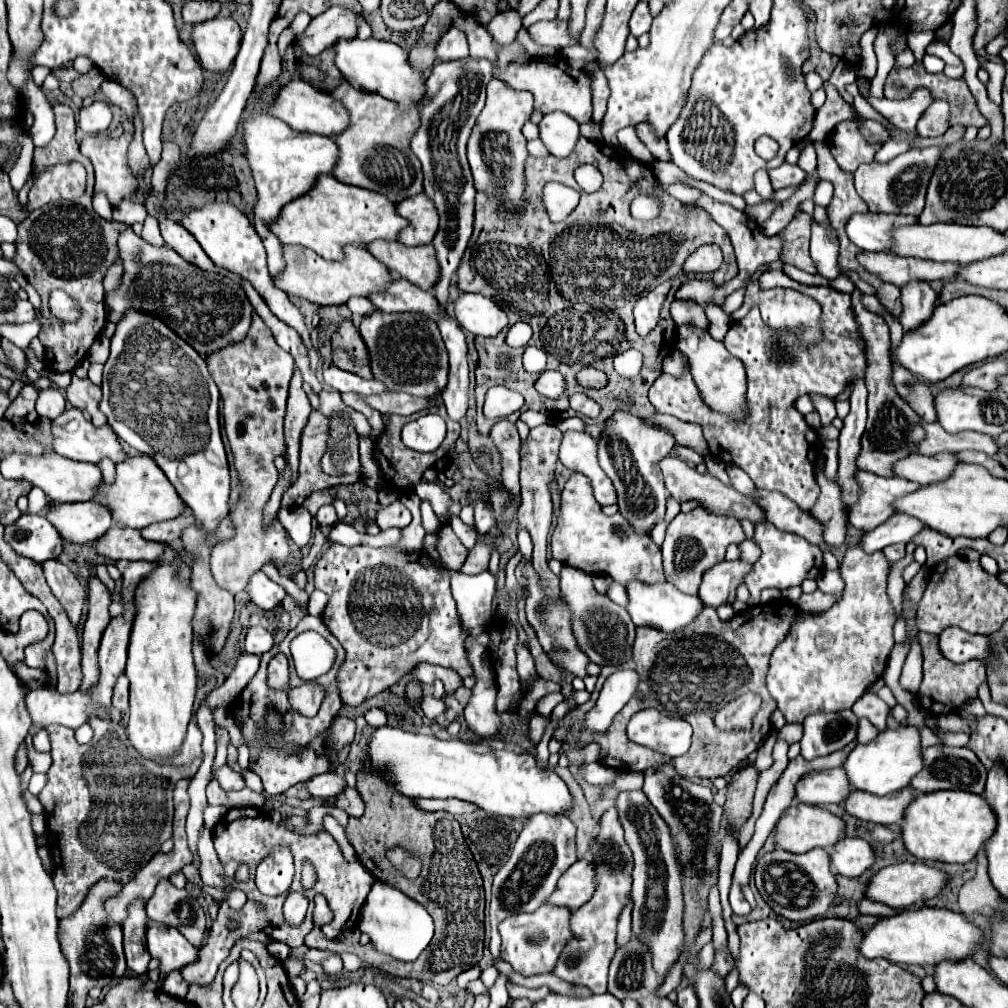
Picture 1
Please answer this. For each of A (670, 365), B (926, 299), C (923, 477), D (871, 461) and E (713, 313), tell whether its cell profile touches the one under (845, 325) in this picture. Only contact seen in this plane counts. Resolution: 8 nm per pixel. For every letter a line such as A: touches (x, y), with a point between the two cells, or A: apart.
A: touches (680, 376)
B: apart
C: apart
D: touches (861, 334)
E: touches (727, 330)

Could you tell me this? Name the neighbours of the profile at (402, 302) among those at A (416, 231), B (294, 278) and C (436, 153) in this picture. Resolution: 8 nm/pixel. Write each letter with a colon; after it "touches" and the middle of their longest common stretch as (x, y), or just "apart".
A: apart
B: touches (383, 290)
C: touches (437, 300)

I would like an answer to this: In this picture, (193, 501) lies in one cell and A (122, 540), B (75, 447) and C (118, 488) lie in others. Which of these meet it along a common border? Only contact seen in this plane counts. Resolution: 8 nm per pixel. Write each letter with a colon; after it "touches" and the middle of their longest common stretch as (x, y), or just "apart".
A: apart
B: touches (113, 430)
C: touches (167, 479)

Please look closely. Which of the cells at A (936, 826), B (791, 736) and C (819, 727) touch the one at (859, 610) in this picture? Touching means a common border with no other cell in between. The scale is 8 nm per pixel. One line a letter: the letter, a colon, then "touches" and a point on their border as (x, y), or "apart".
A: apart
B: touches (794, 722)
C: touches (826, 712)

